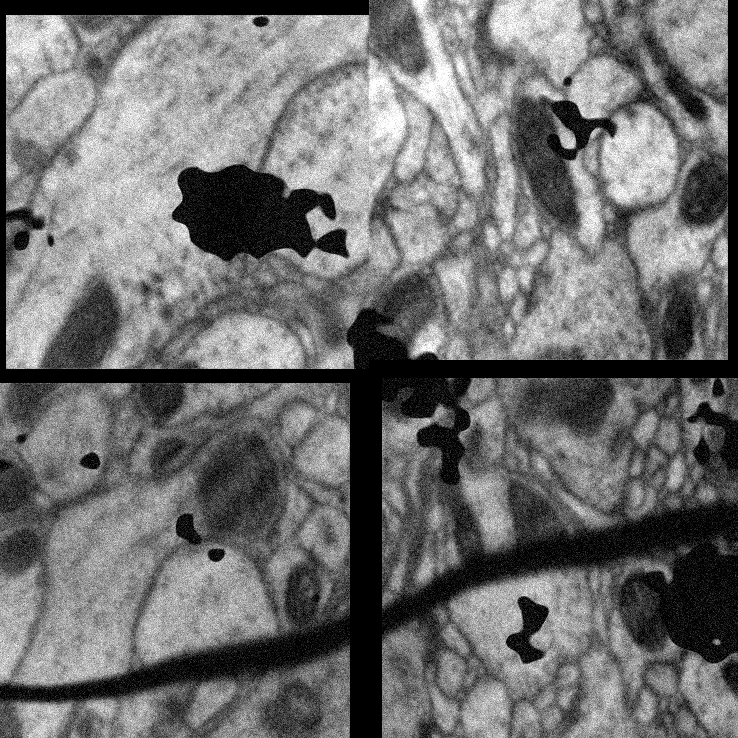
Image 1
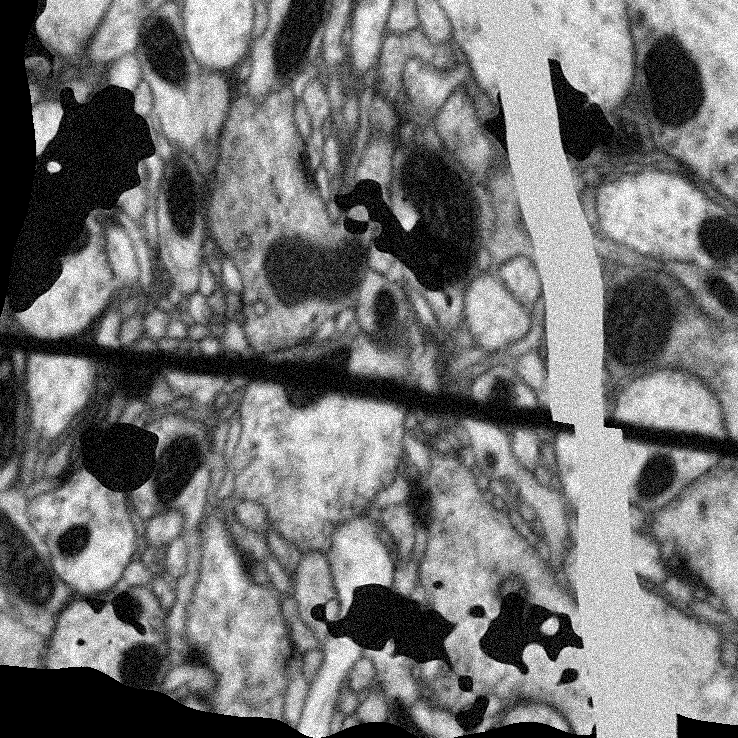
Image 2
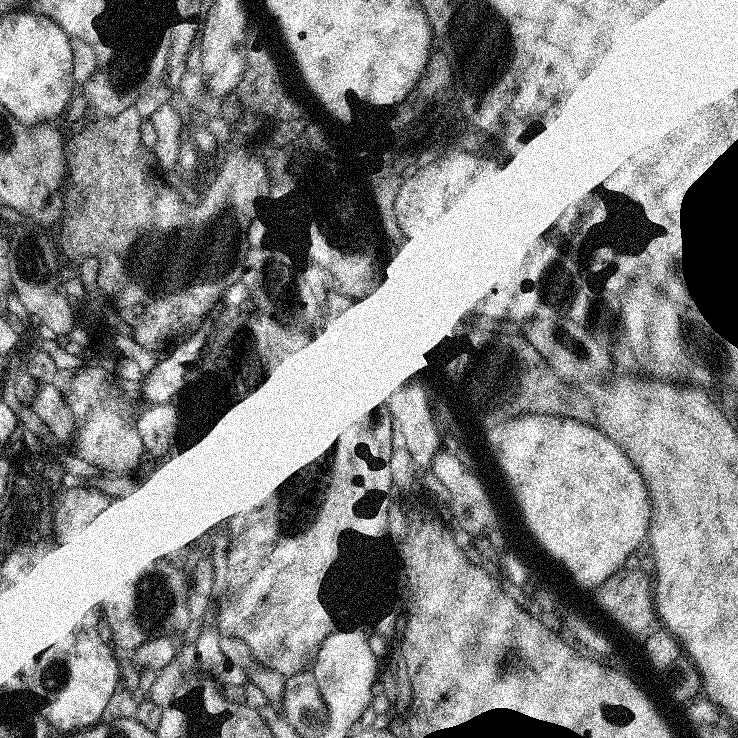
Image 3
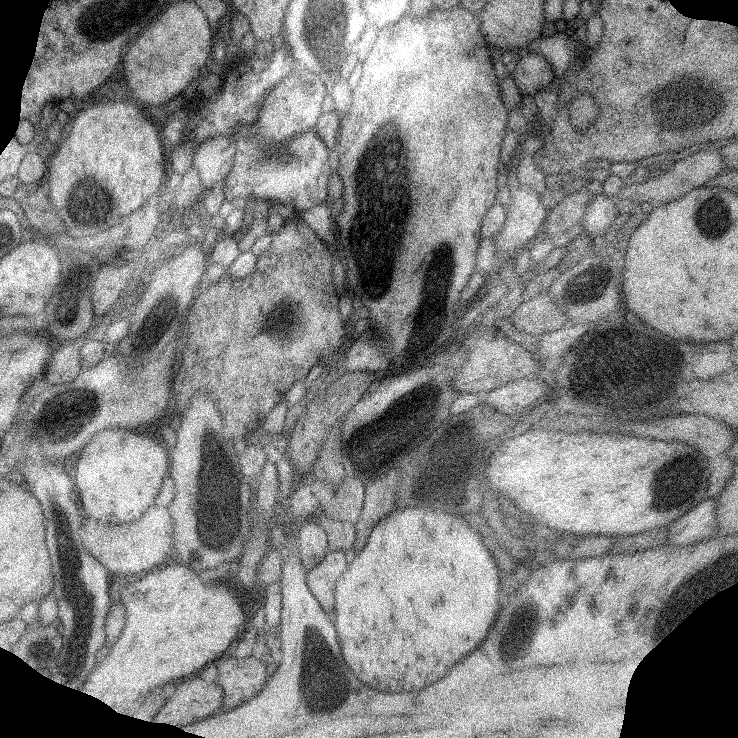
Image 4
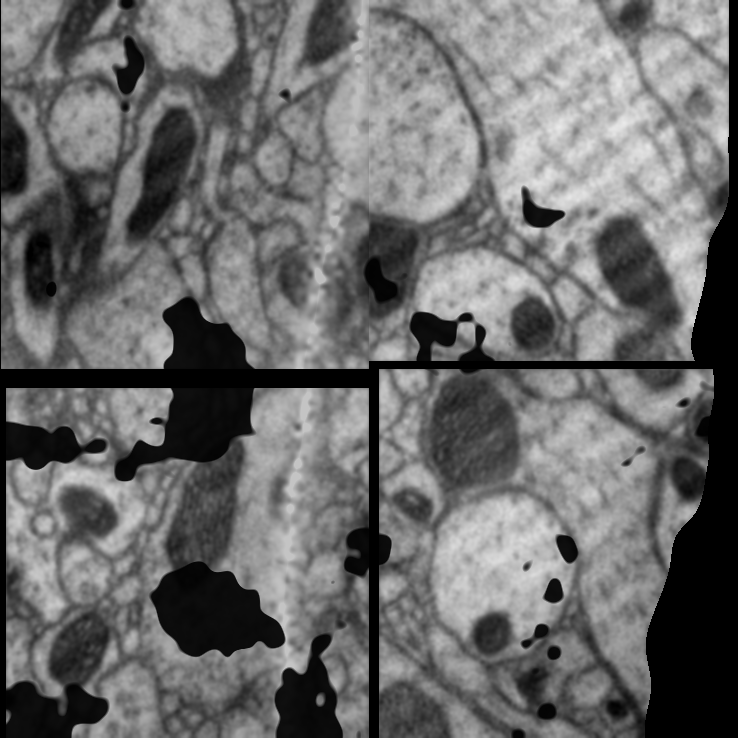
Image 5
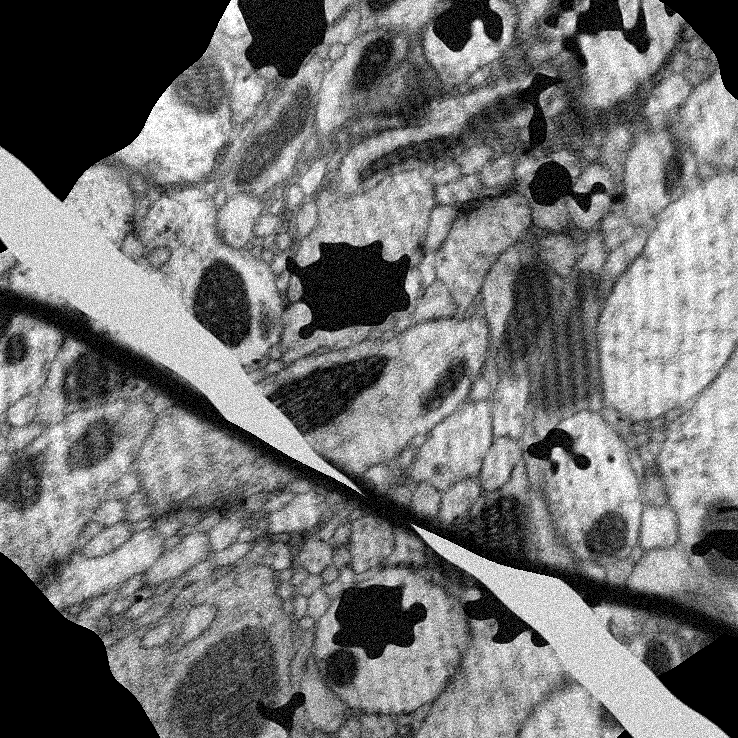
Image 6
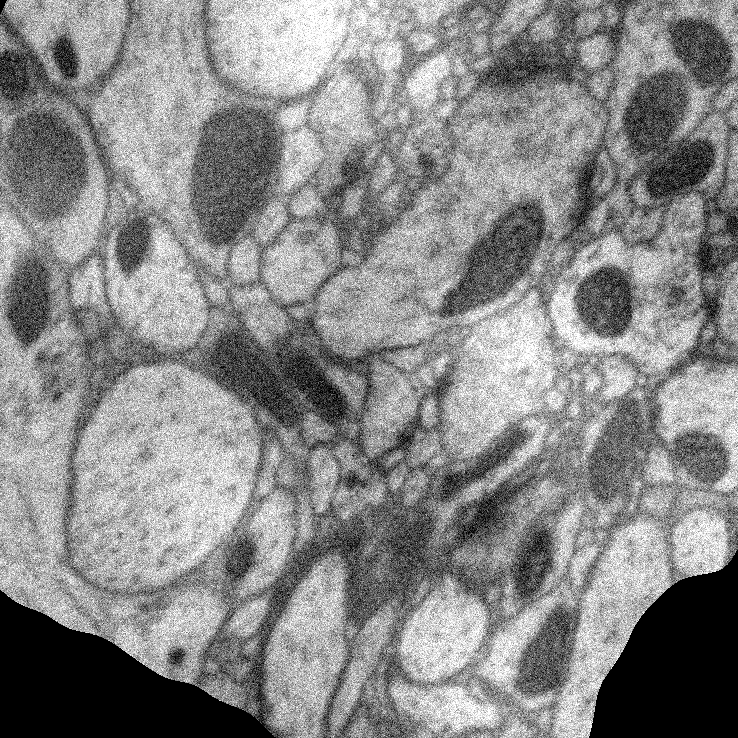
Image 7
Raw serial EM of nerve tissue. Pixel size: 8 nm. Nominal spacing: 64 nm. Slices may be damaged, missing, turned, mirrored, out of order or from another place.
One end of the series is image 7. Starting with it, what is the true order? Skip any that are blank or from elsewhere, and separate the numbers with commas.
7, 6, 5, 4, 1, 2, 3

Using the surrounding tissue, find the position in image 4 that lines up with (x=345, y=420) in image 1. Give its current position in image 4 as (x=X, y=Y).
(x=462, y=388)

